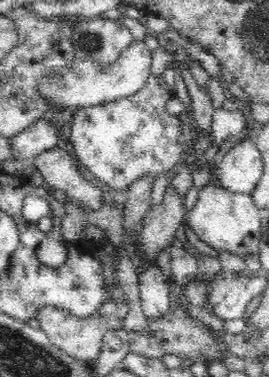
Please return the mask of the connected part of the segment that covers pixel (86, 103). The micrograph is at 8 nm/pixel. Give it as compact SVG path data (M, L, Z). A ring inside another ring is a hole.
M134 41L126 51L119 56L117 68L115 63L111 66L93 66L93 62L73 62L59 68L51 75L44 76L38 81L40 98L50 100L52 107L61 106L62 112L67 108L91 108L101 104L115 103L115 100L123 100L127 96L133 96L140 92L148 82L151 75L152 52L144 41Z

